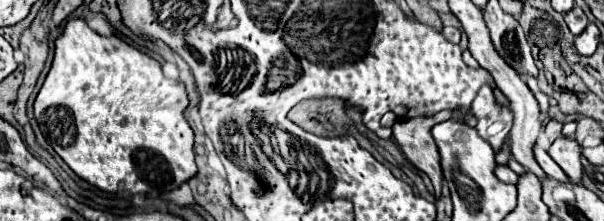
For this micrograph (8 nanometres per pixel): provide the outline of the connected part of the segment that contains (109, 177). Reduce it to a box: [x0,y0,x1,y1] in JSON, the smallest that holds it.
[35,19,197,195]

